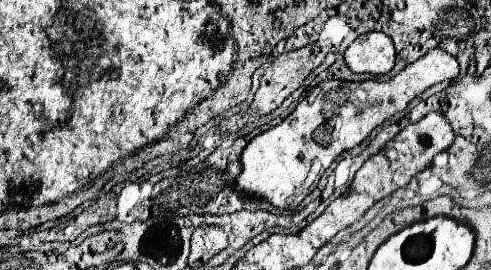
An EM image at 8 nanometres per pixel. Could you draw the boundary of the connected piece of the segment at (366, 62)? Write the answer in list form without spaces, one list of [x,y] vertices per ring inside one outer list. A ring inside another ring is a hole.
[[[367,32],[359,36],[347,50],[345,62],[353,72],[367,74],[389,74],[395,64],[393,40],[383,32]]]

